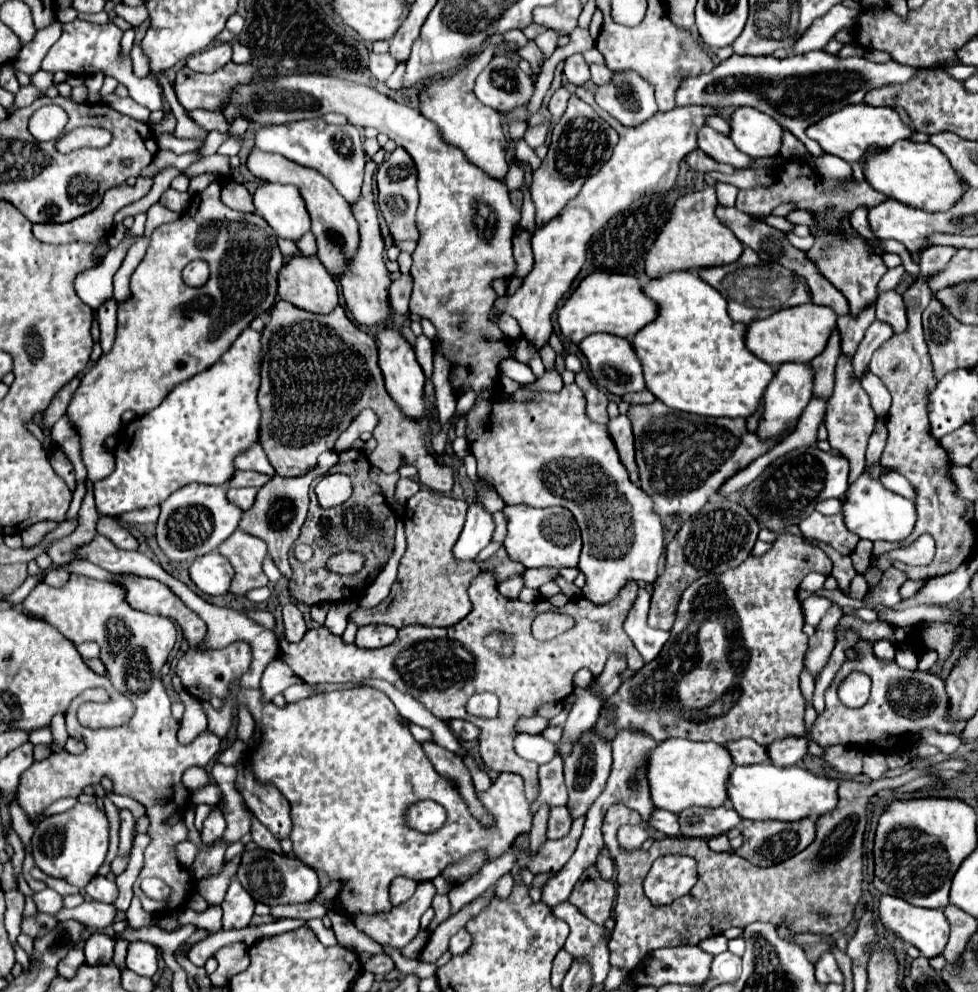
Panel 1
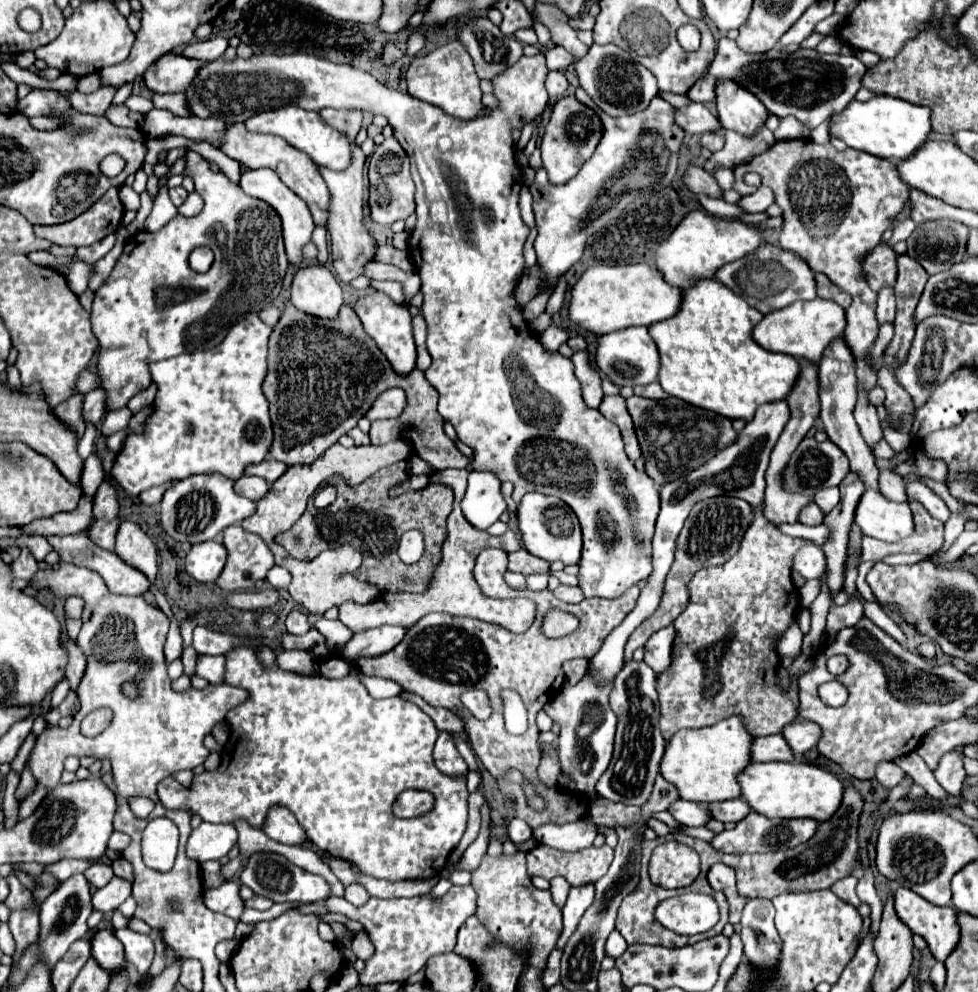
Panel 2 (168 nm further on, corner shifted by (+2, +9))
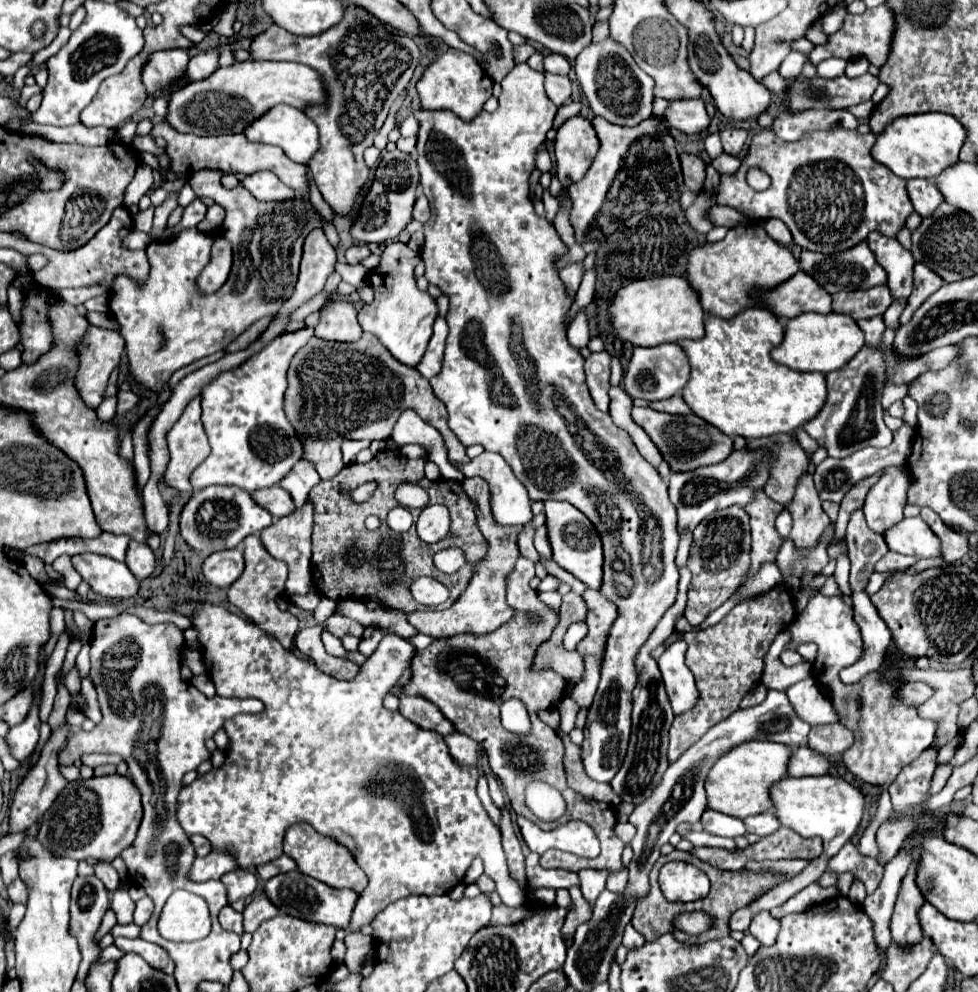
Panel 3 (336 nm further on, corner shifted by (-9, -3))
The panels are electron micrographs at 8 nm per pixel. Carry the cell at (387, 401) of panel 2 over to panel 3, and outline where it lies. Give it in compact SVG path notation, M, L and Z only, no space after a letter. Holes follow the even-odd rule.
M407 409L407 411L401 413L401 417L395 423L395 429L391 433L391 441L397 447L409 445L409 443L423 445L427 451L433 453L433 463L439 465L441 475L445 479L463 481L463 475L455 467L451 467L449 461L447 461L447 447L443 443L441 433L435 427L423 423L417 413L411 413L411 409Z

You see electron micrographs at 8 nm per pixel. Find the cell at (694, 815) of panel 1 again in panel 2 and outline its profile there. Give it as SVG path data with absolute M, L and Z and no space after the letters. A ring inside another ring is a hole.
M728 799L728 801L720 801L720 803L710 803L708 811L712 815L712 819L716 821L740 821L746 813L750 813L752 809L748 807L748 803L744 803L744 799Z

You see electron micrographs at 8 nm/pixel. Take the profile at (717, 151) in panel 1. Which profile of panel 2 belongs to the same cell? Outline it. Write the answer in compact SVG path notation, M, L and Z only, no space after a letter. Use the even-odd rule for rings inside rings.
M690 103L676 111L676 123L690 135L720 133L720 121L702 103Z

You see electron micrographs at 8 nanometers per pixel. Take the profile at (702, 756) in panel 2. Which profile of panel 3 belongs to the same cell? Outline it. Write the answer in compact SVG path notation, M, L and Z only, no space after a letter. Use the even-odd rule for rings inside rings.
M747 741L725 753L707 777L707 805L715 811L745 819L751 815L765 813L773 807L769 789L787 775L787 765L791 759L791 747L783 743L769 741Z

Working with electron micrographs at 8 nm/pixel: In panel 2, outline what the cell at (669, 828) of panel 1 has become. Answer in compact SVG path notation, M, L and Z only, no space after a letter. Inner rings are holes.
M676 801L668 807L668 813L684 827L700 827L710 819L706 805L692 803L692 801Z

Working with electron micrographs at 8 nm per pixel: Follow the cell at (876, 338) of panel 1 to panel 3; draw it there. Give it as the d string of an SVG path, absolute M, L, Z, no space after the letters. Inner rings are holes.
M877 231L867 235L867 245L875 255L877 263L887 271L887 285L893 293L893 299L909 297L913 285L913 265L915 259L895 237L885 237Z

